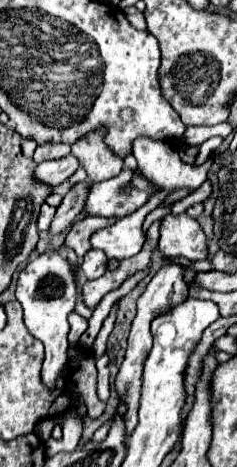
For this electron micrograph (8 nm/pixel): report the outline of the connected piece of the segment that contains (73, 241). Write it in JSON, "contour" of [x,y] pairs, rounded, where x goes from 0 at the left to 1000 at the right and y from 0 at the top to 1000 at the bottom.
{"contour":[[[350,465],[342,473],[316,473],[300,495],[283,499],[274,507],[274,529],[300,529],[321,544],[338,544],[354,537],[367,542],[384,533],[376,525],[376,503],[409,490],[435,490],[435,486],[460,486],[460,478],[477,478],[485,469],[443,469],[443,465]]]}

